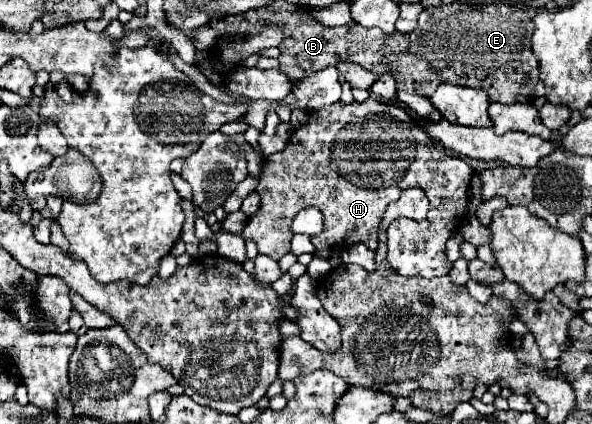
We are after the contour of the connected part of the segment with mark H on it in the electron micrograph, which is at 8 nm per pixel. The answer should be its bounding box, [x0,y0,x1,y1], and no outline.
[241,99,473,277]

